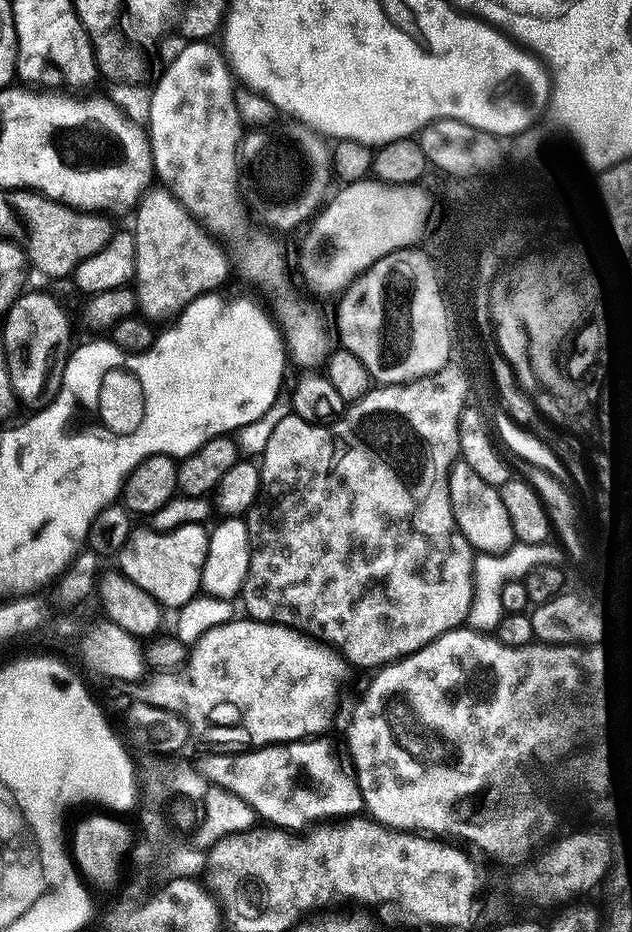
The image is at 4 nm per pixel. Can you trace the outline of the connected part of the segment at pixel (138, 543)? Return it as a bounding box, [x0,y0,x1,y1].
[118,524,209,609]

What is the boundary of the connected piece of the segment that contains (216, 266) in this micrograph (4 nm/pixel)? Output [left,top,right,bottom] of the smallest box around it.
[131,186,230,321]

